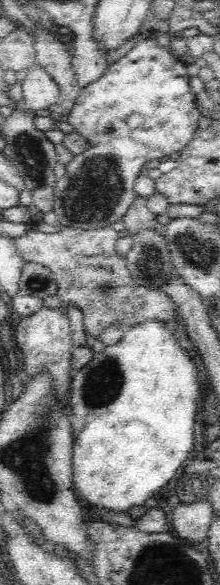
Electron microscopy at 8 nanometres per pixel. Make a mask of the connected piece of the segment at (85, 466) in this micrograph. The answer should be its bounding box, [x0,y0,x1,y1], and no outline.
[68,318,201,511]

